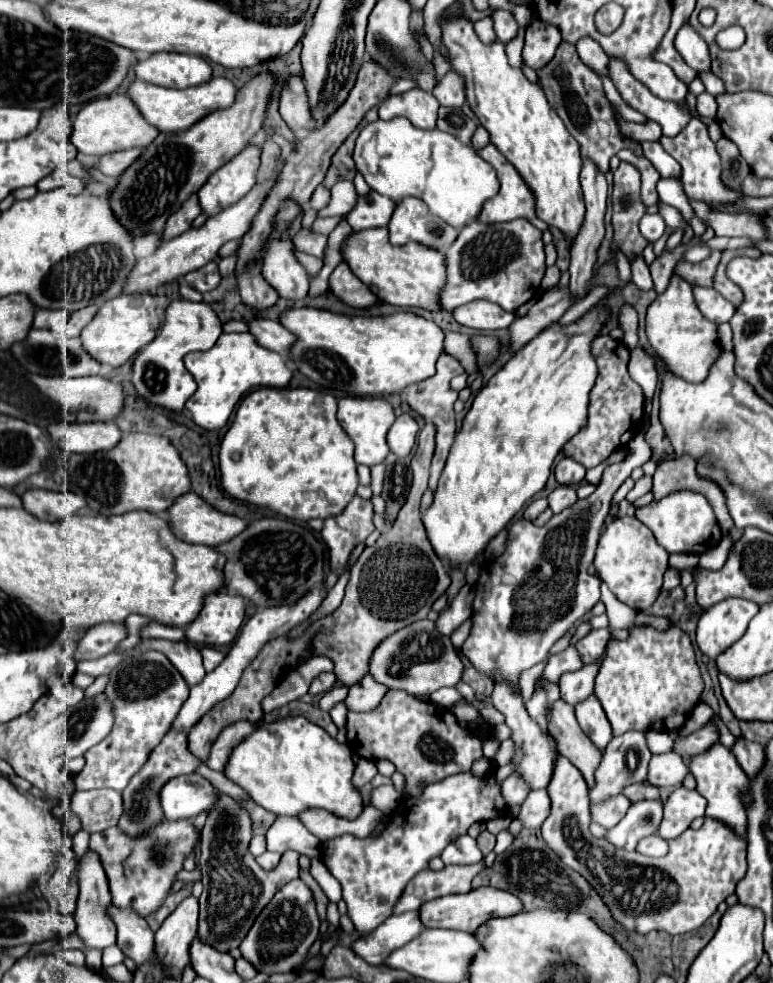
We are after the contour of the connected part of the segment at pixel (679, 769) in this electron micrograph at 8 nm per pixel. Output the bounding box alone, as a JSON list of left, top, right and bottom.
[646,753,688,787]

